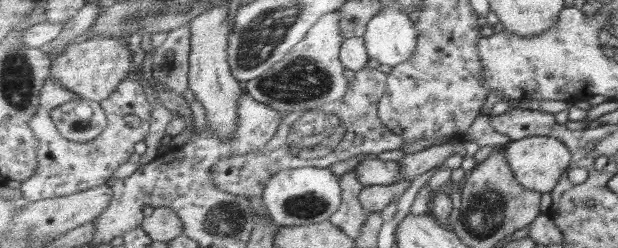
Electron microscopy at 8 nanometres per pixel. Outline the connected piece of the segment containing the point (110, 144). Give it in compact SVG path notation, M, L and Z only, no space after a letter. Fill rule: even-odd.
M50 75L46 79L41 90L39 113L30 121L35 137L38 137L39 140L39 165L37 172L26 182L21 183L20 191L23 198L34 202L54 197L65 197L106 184L121 165L127 165L129 157L135 153L135 145L139 141L145 141L147 131L149 131L149 123L153 117L151 115L153 108L145 97L145 89L141 86L141 82L133 76L123 80L109 99L99 102L108 117L107 127L99 137L85 143L71 141L63 137L51 116L53 109L76 100L78 97L79 95L74 91L64 88L64 85L61 85L55 76ZM125 115L136 115L140 119L140 124L137 127L127 126Z

